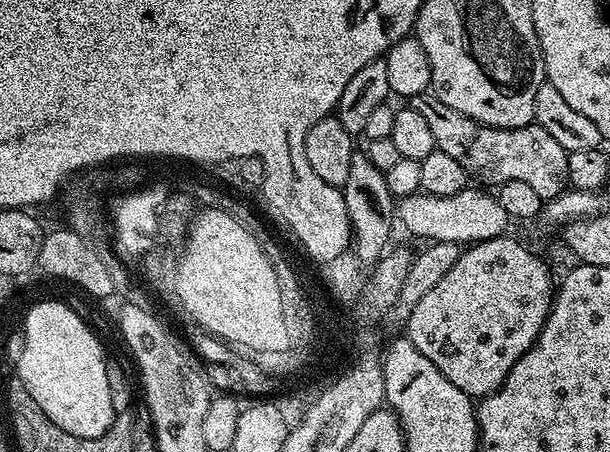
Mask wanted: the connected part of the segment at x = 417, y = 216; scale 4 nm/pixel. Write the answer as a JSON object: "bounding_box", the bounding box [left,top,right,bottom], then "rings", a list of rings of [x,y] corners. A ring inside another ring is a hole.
{"bounding_box":[396,187,511,245],"rings":[[[468,187],[455,195],[429,196],[422,191],[402,197],[396,204],[396,216],[402,225],[423,241],[457,242],[469,245],[504,236],[511,218],[494,194],[479,187]]]}

